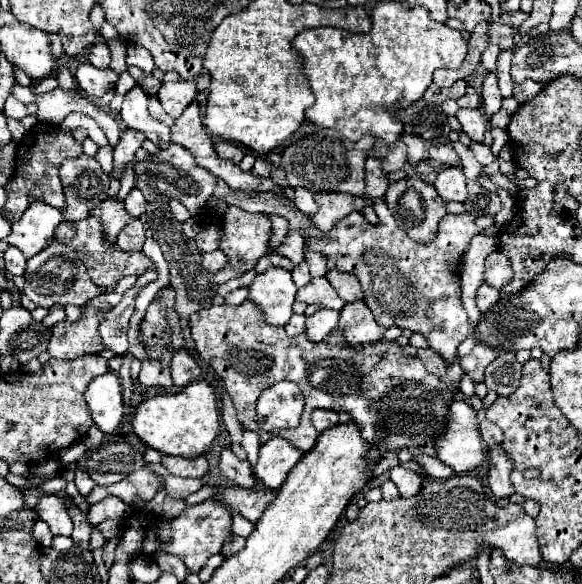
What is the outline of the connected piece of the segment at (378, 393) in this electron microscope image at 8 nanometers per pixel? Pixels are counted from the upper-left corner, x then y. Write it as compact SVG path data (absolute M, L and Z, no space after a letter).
M249 298L239 306L221 304L201 308L191 318L191 338L197 344L197 354L221 376L227 392L233 398L237 418L247 430L257 430L255 402L259 394L281 380L295 382L305 396L301 428L283 430L279 434L303 452L309 452L317 440L317 432L309 418L311 410L315 408L327 408L335 412L345 410L361 426L365 438L375 438L377 428L383 430L383 438L379 442L381 450L411 450L425 444L431 446L443 428L449 402L443 400L441 380L429 374L419 358L405 356L397 342L389 342L387 346L373 344L373 352L367 350L365 356L363 352L353 354L357 350L347 344L339 330L331 332L329 340L319 343L311 342L304 333L290 337L284 327L267 324L263 312Z

